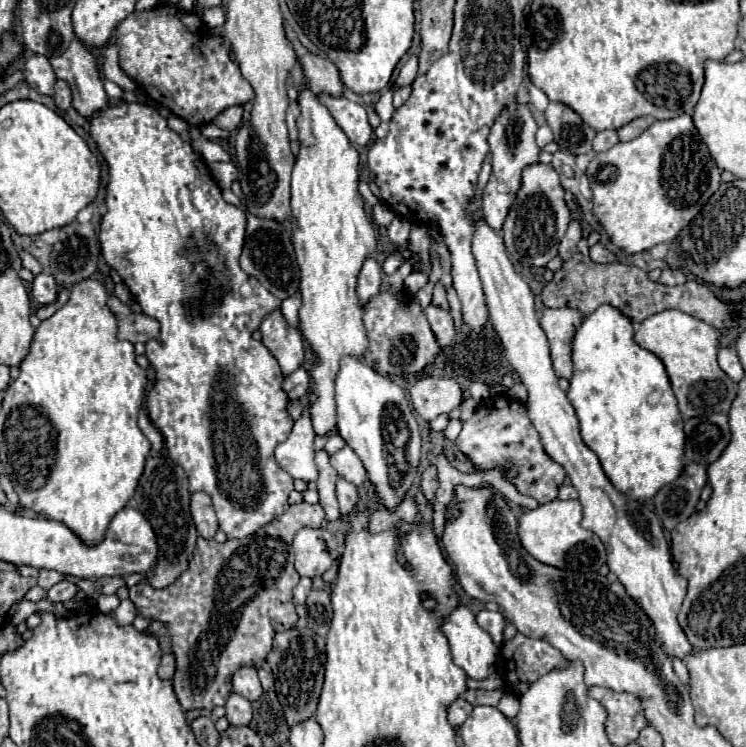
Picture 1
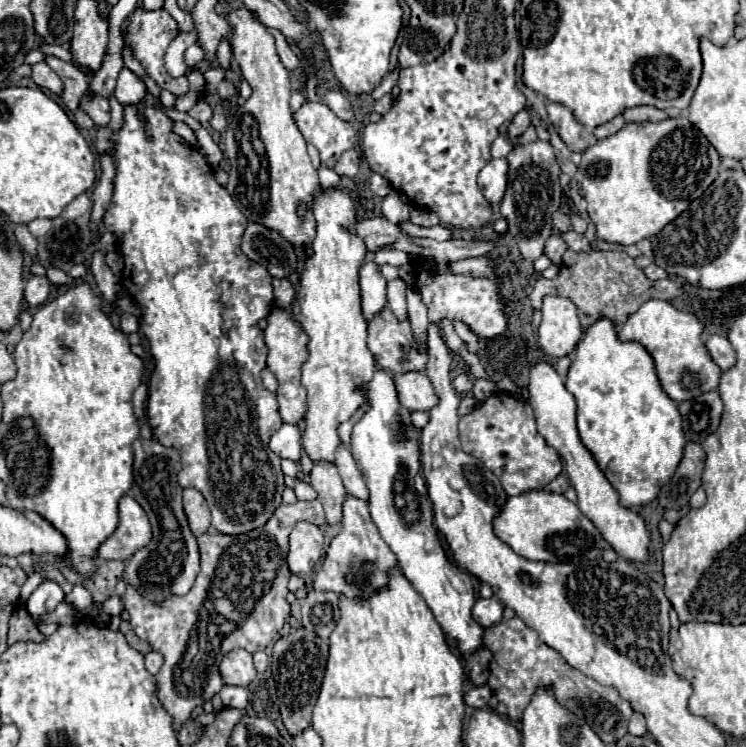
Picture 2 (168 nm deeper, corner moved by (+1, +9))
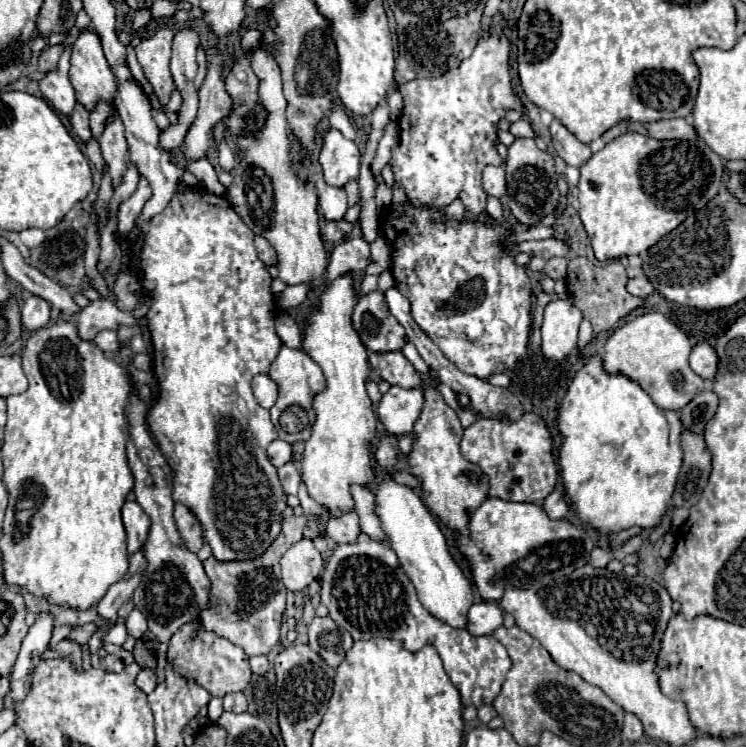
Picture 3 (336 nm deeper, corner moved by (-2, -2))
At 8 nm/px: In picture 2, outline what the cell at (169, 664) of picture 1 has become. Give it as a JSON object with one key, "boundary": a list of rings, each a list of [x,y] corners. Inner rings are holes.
{"boundary":[[[150,651],[150,653],[146,653],[144,655],[144,665],[146,665],[146,671],[148,673],[152,673],[152,675],[156,675],[158,673],[158,669],[162,667],[162,655],[160,653],[156,653],[156,651]]]}

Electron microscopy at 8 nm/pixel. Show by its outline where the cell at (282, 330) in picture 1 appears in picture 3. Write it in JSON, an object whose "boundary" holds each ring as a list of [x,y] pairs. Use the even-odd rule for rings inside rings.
{"boundary":[[[281,346],[277,358],[275,358],[273,364],[271,364],[269,378],[271,378],[273,382],[277,382],[277,386],[279,386],[279,398],[277,398],[275,406],[271,408],[271,420],[273,420],[275,428],[279,430],[279,438],[281,438],[281,440],[287,440],[287,442],[291,442],[291,444],[295,444],[295,442],[299,442],[299,440],[307,440],[307,438],[309,438],[309,426],[307,426],[303,432],[299,432],[299,434],[289,434],[289,432],[285,432],[285,430],[281,428],[279,418],[281,418],[281,414],[283,414],[283,410],[289,408],[289,406],[293,406],[293,404],[301,406],[301,408],[309,414],[309,418],[313,418],[311,400],[313,400],[313,396],[315,396],[317,392],[321,392],[321,388],[325,388],[325,376],[323,376],[323,372],[321,372],[319,364],[313,362],[313,358],[307,356],[301,348],[295,348],[295,350],[293,350],[293,348]]]}

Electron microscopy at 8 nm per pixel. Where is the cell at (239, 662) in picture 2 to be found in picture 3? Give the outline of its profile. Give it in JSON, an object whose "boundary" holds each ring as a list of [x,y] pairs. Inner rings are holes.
{"boundary":[[[185,624],[179,632],[171,636],[167,654],[173,660],[177,672],[197,680],[203,688],[211,692],[211,696],[243,692],[251,680],[251,666],[247,654],[235,644],[229,644],[229,640],[221,640],[219,636],[213,636],[213,632],[205,632],[195,624]]]}

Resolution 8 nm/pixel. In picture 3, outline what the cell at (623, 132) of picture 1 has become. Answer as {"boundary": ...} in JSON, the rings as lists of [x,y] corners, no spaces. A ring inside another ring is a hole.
{"boundary":[[[683,118],[675,120],[659,120],[659,122],[649,122],[645,124],[647,134],[657,138],[657,140],[667,140],[667,138],[677,138],[677,140],[689,140],[695,136],[695,130],[687,124]]]}

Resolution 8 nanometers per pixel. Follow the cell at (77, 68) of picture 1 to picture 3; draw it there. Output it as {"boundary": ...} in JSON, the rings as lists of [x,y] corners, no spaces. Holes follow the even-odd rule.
{"boundary":[[[113,120],[107,124],[103,136],[99,138],[103,158],[109,166],[109,174],[113,178],[113,186],[119,186],[121,174],[125,170],[127,162],[127,140],[125,140],[125,128],[121,120]]]}

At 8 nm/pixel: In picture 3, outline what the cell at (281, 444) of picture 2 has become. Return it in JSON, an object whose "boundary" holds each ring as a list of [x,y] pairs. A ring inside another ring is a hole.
{"boundary":[[[273,440],[269,444],[269,448],[267,448],[267,458],[269,458],[269,462],[275,468],[279,468],[279,466],[291,462],[291,458],[293,458],[293,446],[289,442],[285,442],[285,440]]]}

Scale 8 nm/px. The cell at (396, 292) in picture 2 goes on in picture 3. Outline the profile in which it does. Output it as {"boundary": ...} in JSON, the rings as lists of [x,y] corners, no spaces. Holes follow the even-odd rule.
{"boundary":[[[405,338],[405,346],[403,346],[403,350],[401,350],[403,354],[405,354],[405,358],[425,376],[425,384],[431,384],[431,386],[437,386],[437,382],[429,376],[429,368],[427,368],[427,364],[423,362],[423,358],[417,354],[417,348],[415,348],[415,344],[413,342],[409,342],[407,338]]]}

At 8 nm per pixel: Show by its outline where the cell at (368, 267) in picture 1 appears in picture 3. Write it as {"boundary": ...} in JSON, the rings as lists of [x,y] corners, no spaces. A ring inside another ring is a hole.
{"boundary":[[[373,290],[359,298],[353,312],[353,326],[367,350],[401,350],[405,344],[405,330],[389,312],[381,290]]]}

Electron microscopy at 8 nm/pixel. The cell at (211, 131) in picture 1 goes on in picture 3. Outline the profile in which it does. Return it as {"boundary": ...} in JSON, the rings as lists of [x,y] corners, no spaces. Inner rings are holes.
{"boundary":[[[225,140],[221,141],[218,151],[220,166],[226,171],[231,171],[235,166],[235,159],[229,145]]]}

